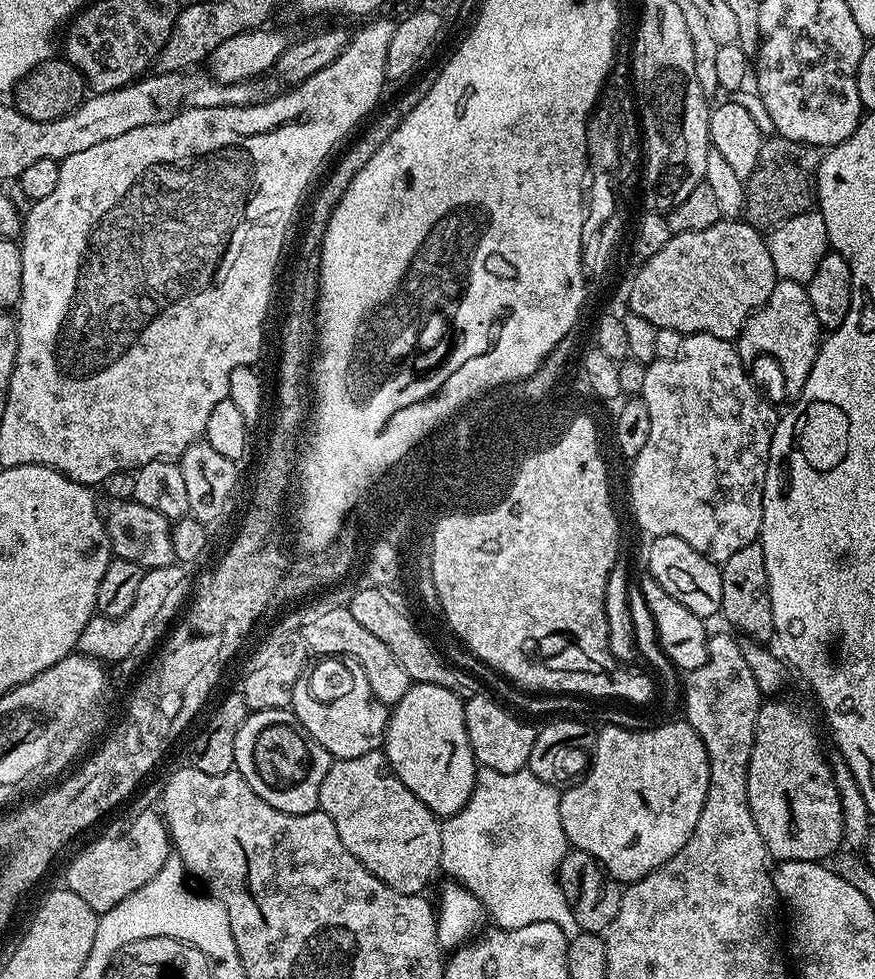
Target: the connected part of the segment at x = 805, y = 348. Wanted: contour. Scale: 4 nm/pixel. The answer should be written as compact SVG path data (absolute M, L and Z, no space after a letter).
M780 280L774 286L768 301L744 324L738 337L738 351L740 359L745 362L751 362L755 356L773 356L784 375L785 390L789 392L789 397L795 398L806 386L806 378L810 378L810 370L814 366L814 358L821 343L822 329L814 314L814 306L810 306L807 287L793 280Z

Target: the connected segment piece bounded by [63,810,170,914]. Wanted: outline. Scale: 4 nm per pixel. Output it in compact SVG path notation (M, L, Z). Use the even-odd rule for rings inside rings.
M154 810L140 811L144 812L129 822L121 836L104 836L86 845L68 864L63 883L97 914L118 906L122 898L130 898L134 890L146 886L170 858L170 835L163 815L159 811L150 812Z

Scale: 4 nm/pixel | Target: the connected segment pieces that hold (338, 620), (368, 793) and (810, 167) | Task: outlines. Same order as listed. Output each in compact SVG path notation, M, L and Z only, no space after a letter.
M346 606L328 608L325 612L310 617L302 625L302 631L309 653L316 655L317 652L320 656L349 656L349 661L360 664L366 674L366 682L370 682L370 690L374 690L376 697L384 704L394 706L402 702L406 690L412 688L414 682L410 674L402 670L398 658L390 654L389 648L375 634L370 634L370 630L359 624Z
M383 751L367 752L358 758L333 759L330 770L326 770L326 778L322 778L318 808L334 822L342 846L346 846L346 850L350 850L374 878L386 882L386 886L402 894L418 896L425 891L432 875L438 872L442 854L441 821L392 773Z
M779 134L767 137L758 150L758 166L744 185L746 202L742 213L747 223L761 230L777 228L782 222L809 211L814 204L816 171L820 169L821 149L802 142L794 142Z

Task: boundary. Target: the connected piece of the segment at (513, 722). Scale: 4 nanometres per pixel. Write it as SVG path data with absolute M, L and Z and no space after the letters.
M477 694L464 701L464 713L466 714L466 734L470 738L470 750L474 750L474 758L477 765L490 770L498 770L498 774L514 774L527 769L530 750L534 750L537 729L531 728L524 720L511 716L502 705L488 696Z

